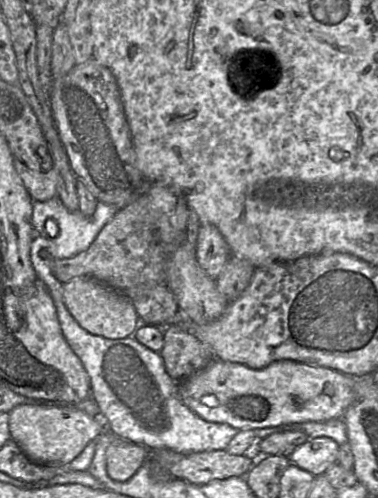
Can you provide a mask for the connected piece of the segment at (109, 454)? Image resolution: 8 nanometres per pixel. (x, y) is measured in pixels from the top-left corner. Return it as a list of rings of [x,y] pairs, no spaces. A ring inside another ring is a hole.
[[[116,437],[106,449],[106,470],[115,481],[124,482],[130,479],[144,464],[148,449],[126,439]]]

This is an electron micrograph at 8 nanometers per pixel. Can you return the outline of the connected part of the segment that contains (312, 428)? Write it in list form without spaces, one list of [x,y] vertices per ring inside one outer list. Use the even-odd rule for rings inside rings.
[[[341,418],[330,419],[324,422],[289,423],[276,427],[254,429],[253,431],[258,441],[274,433],[301,431],[304,432],[309,439],[328,437],[333,439],[339,446],[348,443],[346,426]]]

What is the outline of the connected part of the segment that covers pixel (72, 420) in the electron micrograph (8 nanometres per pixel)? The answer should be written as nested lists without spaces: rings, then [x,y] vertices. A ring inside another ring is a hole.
[[[20,404],[9,415],[11,438],[32,462],[40,465],[66,466],[107,429],[103,418],[69,407]]]

